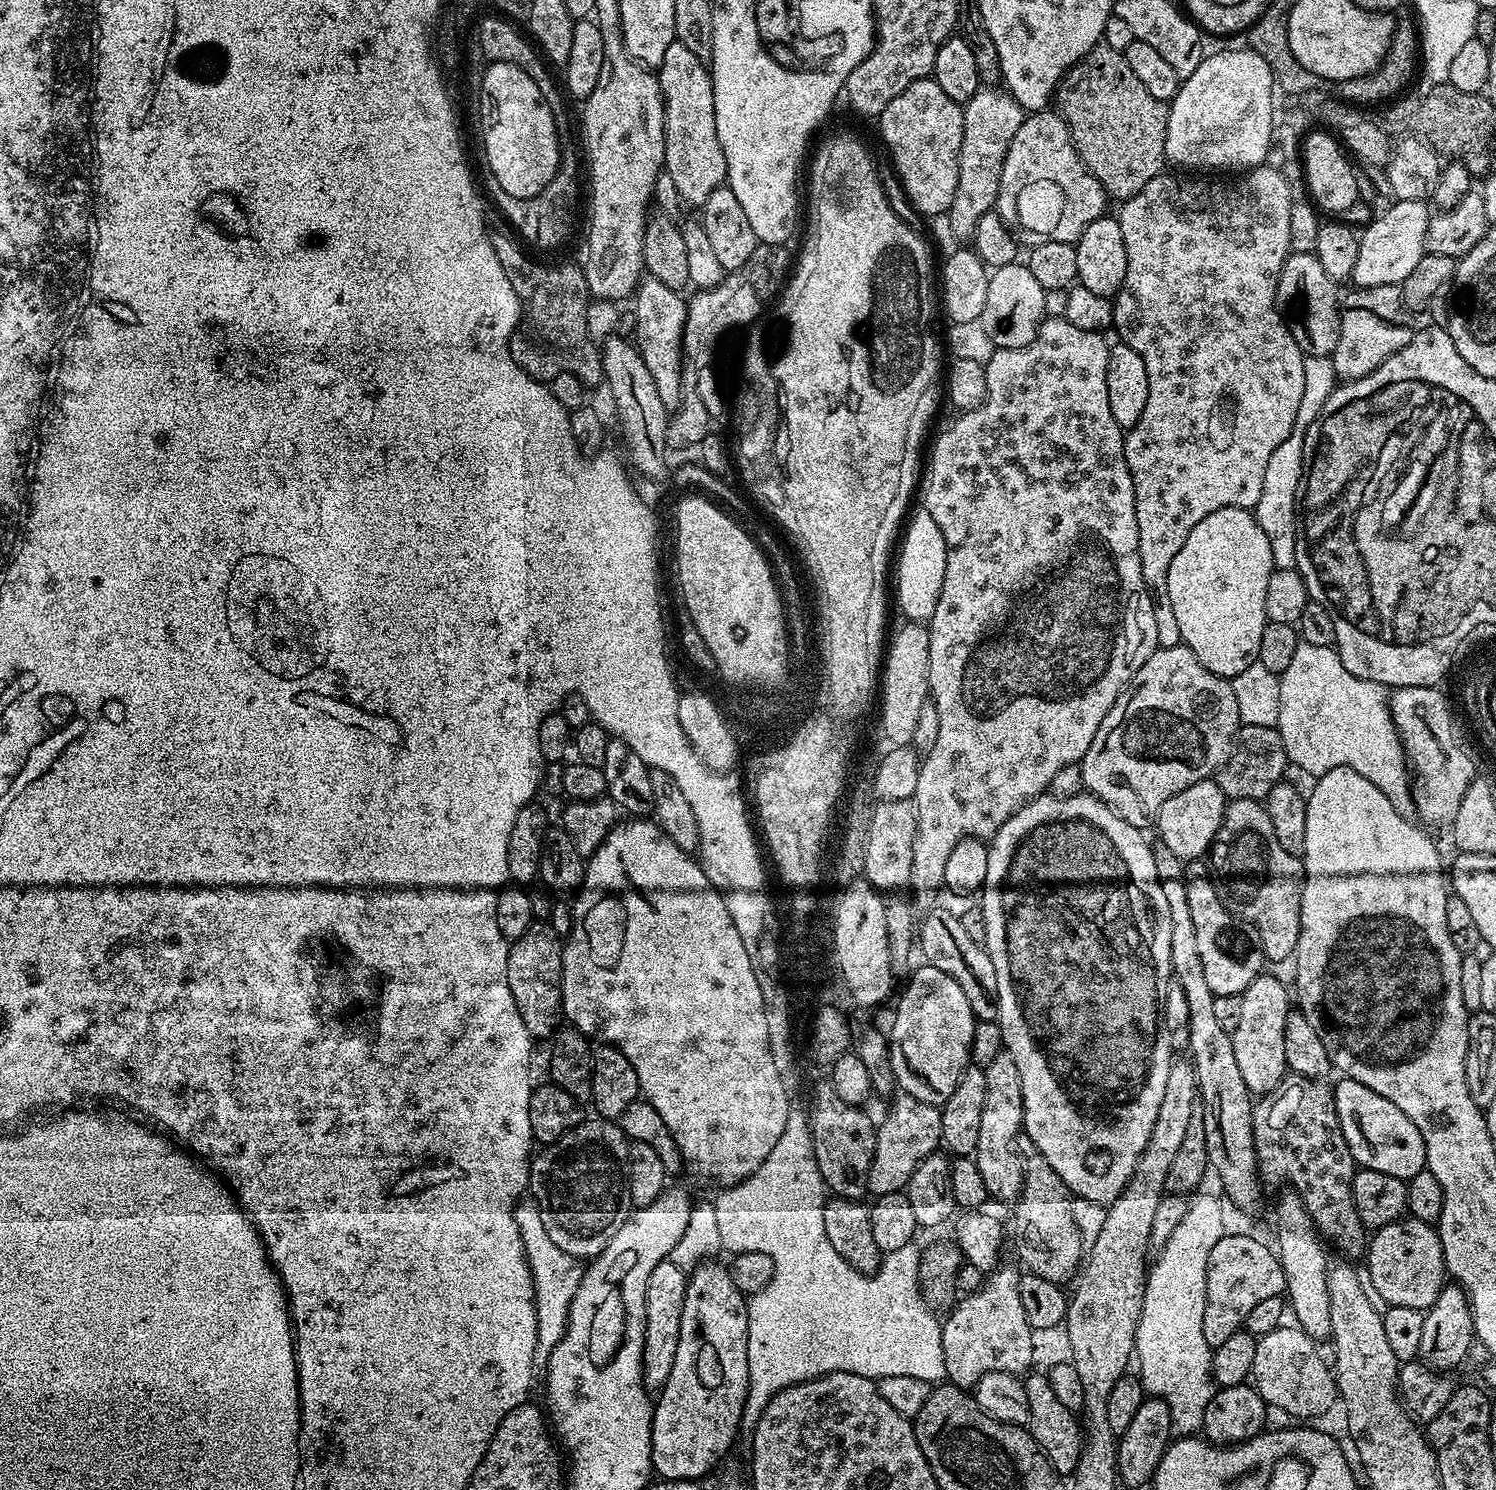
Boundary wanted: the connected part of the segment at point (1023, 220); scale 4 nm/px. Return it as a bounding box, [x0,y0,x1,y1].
[995,111,1110,244]

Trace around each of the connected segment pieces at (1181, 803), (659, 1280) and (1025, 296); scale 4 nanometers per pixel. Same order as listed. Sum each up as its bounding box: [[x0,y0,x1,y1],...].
[[1154,779,1226,862],[644,1259,688,1390],[980,262,1044,348]]

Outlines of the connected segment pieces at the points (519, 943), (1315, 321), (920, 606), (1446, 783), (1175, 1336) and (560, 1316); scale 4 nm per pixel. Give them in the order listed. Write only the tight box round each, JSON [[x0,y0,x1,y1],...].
[[506,922,564,1037],[1276,252,1342,356],[894,510,948,622],[1388,686,1473,826],[1134,1196,1226,1437],[515,1194,584,1359]]

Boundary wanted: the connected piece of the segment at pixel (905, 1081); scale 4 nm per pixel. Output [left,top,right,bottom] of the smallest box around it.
[890,962,978,1106]

